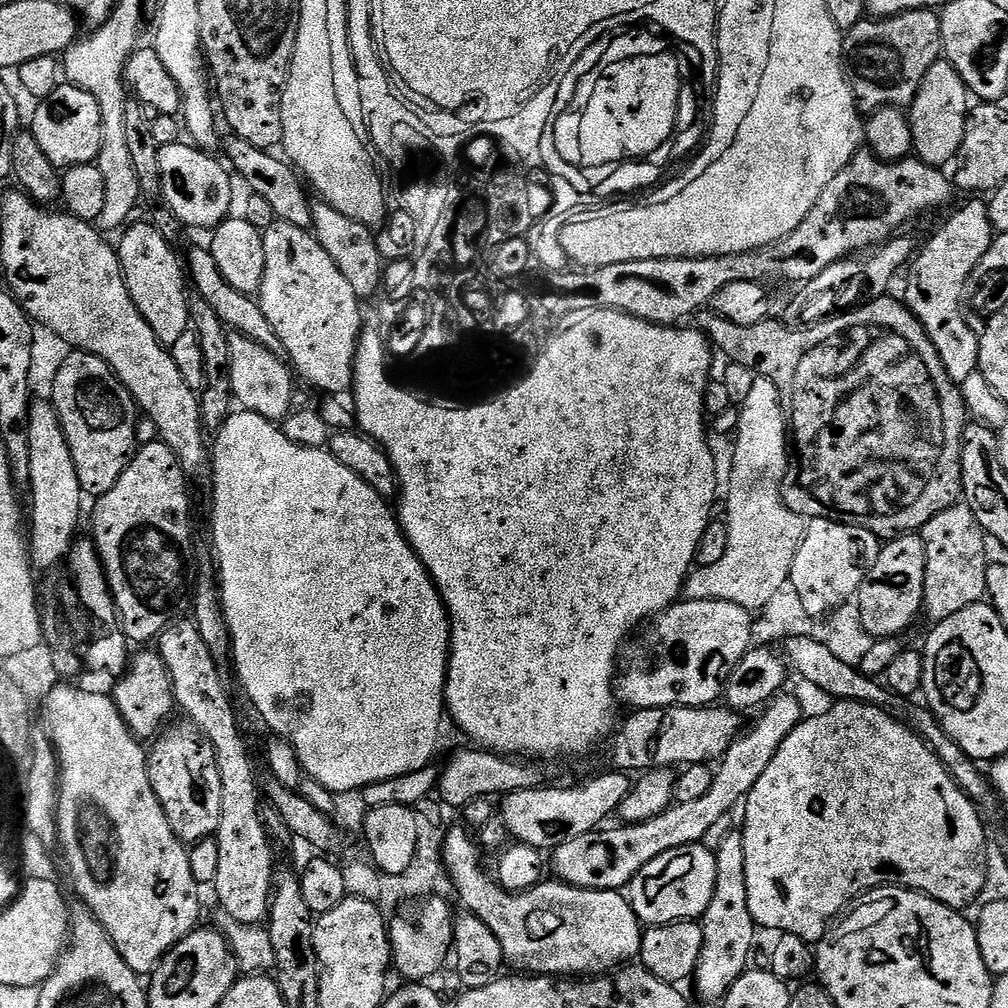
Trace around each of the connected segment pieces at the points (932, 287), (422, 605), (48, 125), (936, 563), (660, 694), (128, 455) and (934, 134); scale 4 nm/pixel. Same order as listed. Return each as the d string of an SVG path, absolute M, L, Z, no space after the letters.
M980 198L965 200L968 201L925 242L924 249L921 252L919 249L913 255L910 267L907 269L907 272L909 271L908 285L904 288L904 296L902 295L903 303L907 304L911 312L916 315L918 322L926 330L930 342L934 342L934 346L942 358L942 366L946 366L946 374L950 374L950 378L957 386L962 385L970 374L977 372L980 366L980 343L974 330L970 330L964 317L964 310L960 306L962 290L966 286L974 266L978 266L978 262L982 262L986 250L990 250L994 239L987 203Z
M247 410L233 411L228 419L220 425L215 436L216 444L214 440L210 448L210 475L212 478L210 495L212 495L213 540L211 540L211 543L214 545L214 559L218 565L220 601L224 604L224 617L228 623L228 632L232 636L231 659L234 661L234 672L236 668L237 674L240 675L240 684L244 687L245 694L252 699L252 704L256 707L257 714L268 723L268 728L272 731L271 735L273 737L290 742L290 746L294 746L294 750L298 754L298 762L304 767L305 777L309 780L318 781L322 786L326 786L326 790L330 790L334 794L356 791L356 793L359 793L373 784L386 782L388 779L399 778L406 774L413 774L413 772L420 771L424 767L431 765L433 763L432 755L436 752L436 743L440 740L440 723L446 720L444 687L448 677L448 646L452 643L452 630L448 623L448 609L444 607L444 599L441 598L440 592L436 589L432 575L422 566L418 554L410 546L410 542L404 536L402 529L400 529L400 521L393 505L391 508L388 505L391 503L385 497L380 496L378 490L374 490L374 486L370 486L362 478L358 478L358 474L354 474L354 470L349 470L346 466L342 466L342 462L338 462L338 458L334 458L334 454L327 447L303 448L300 444L290 442L290 438L286 438L283 427L267 420L265 416L259 416Z
M64 82L54 90L54 94L35 106L30 131L34 138L38 138L38 146L42 146L46 158L50 158L56 169L95 162L102 150L102 113L98 110L98 102L94 102L94 94L86 94L86 90Z
M963 502L942 510L922 529L924 542L924 607L923 615L939 622L966 610L966 606L981 603L986 596L986 570L990 563L984 545L986 533L974 518L970 506Z
M681 599L655 617L635 637L637 640L633 639L627 645L622 656L622 667L618 672L619 703L621 705L629 704L629 709L632 710L641 708L707 708L715 705L723 697L724 686L727 684L734 666L738 666L738 662L742 662L742 658L748 653L748 649L753 647L753 623L753 613L734 602Z
M72 350L66 362L62 365L62 370L58 371L58 376L54 379L53 394L51 396L52 407L55 408L62 430L66 434L66 442L72 451L74 466L78 470L78 482L81 493L92 495L92 498L99 498L106 495L122 478L126 466L137 450L136 425L138 423L138 409L136 399L126 390L119 378L110 370L110 366L100 356L95 356L93 352L82 352Z
M941 58L934 62L934 66L930 66L930 70L926 70L926 78L922 78L922 86L918 86L918 94L910 105L912 146L915 155L925 164L945 166L944 164L951 165L955 161L968 121L968 100L970 101L968 87L950 61Z

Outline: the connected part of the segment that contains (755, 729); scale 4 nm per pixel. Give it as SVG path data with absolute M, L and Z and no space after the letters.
M777 695L759 713L761 716L753 722L752 729L749 732L747 729L743 734L736 737L728 753L719 761L718 767L720 769L718 767L715 769L710 790L706 790L706 794L702 794L702 798L698 798L695 802L673 803L672 807L667 808L662 814L658 814L658 818L650 818L641 824L621 823L619 825L620 828L604 826L597 831L582 834L582 838L570 838L570 842L562 842L557 848L551 849L550 856L552 856L553 872L551 875L557 881L569 884L570 887L589 888L592 891L624 890L627 889L633 878L642 870L642 866L654 862L654 858L658 858L658 854L666 854L678 846L701 843L705 839L703 836L736 803L737 807L747 797L749 790L754 786L754 782L758 782L758 778L762 778L763 772L766 771L766 766L770 766L770 758L774 758L774 754L778 754L778 746L782 746L782 742L786 742L790 730L794 730L794 726L800 724L802 713L800 713L799 702L792 696L784 695Z

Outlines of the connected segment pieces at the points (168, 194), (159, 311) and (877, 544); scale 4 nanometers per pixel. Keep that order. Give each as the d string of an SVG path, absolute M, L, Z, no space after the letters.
M188 142L179 144L161 144L158 148L158 170L162 182L163 203L168 203L168 208L184 224L192 228L215 229L223 220L229 219L232 208L232 180L228 177L229 169L219 164L205 149L193 146Z
M133 223L123 233L125 236L121 238L120 244L118 243L124 284L128 287L134 306L142 314L142 318L146 318L150 330L154 330L156 337L165 346L170 346L178 342L178 337L190 328L188 319L190 292L189 289L188 292L184 289L186 272L182 267L181 257L180 260L176 257L176 252L168 245L167 238L154 225L135 224Z
M829 518L829 520L807 521L804 537L798 546L798 554L794 554L794 566L790 577L790 587L802 598L806 614L813 618L820 618L835 613L846 601L853 599L859 593L862 582L874 566L882 547L881 537L870 530L859 528L856 524L845 524L842 520Z

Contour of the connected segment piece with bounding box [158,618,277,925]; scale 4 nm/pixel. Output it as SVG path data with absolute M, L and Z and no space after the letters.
M181 618L162 630L158 637L158 651L172 683L175 707L184 708L188 715L185 717L214 746L214 754L218 758L218 774L222 774L222 814L220 830L214 837L214 843L216 896L224 907L223 915L243 924L263 925L269 919L269 901L273 895L274 869L277 867L276 860L272 857L274 844L265 827L265 817L260 814L258 784L252 781L252 764L244 757L240 720L224 689L225 677L218 670L206 642L202 642L202 634L198 634L191 619Z

